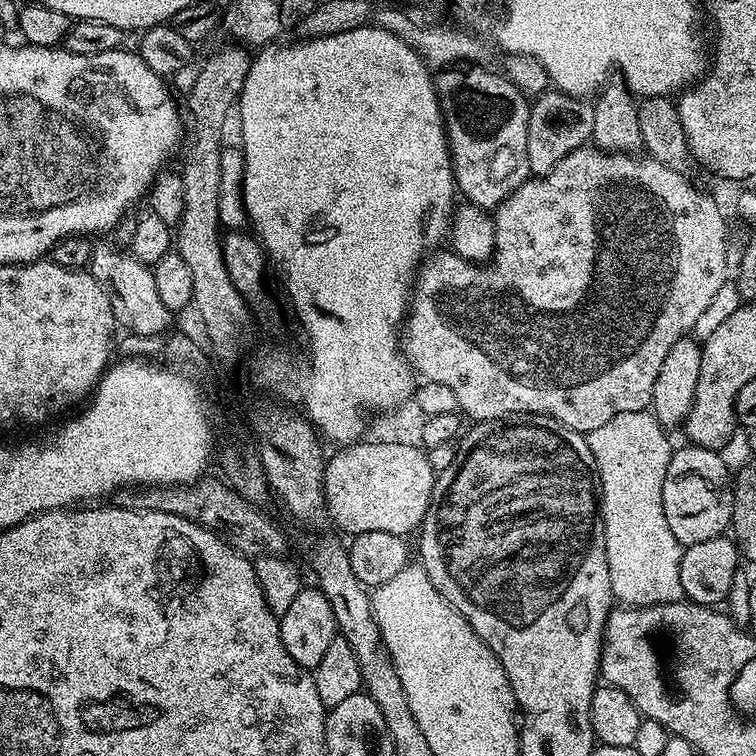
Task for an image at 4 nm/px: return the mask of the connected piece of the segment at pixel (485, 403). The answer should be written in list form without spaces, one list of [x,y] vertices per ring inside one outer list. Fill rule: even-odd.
[[[595,146],[575,148],[570,154],[566,154],[566,158],[562,158],[562,162],[558,162],[558,166],[554,166],[554,170],[550,170],[550,174],[525,180],[522,186],[518,186],[494,209],[494,219],[496,221],[496,250],[493,252],[490,262],[485,264],[471,264],[469,260],[462,258],[459,254],[451,250],[433,251],[431,255],[425,259],[424,263],[420,265],[417,271],[416,279],[412,285],[412,295],[410,297],[406,319],[402,325],[402,351],[405,360],[407,360],[409,365],[414,369],[415,375],[430,382],[439,382],[441,386],[447,386],[454,394],[457,409],[459,409],[465,417],[468,415],[470,418],[469,421],[472,422],[479,422],[481,420],[502,420],[505,416],[519,416],[521,412],[533,412],[539,416],[554,418],[558,422],[562,422],[570,430],[587,434],[590,430],[598,430],[598,426],[603,426],[605,422],[610,422],[610,418],[614,418],[614,414],[645,411],[645,409],[651,405],[654,382],[658,379],[658,370],[662,370],[662,362],[666,359],[666,354],[670,354],[670,349],[674,347],[674,342],[685,339],[685,337],[695,329],[698,318],[702,318],[703,312],[706,311],[706,306],[710,306],[710,302],[714,302],[714,294],[718,294],[718,290],[722,290],[722,286],[730,276],[730,267],[727,264],[727,252],[730,247],[730,241],[728,241],[729,221],[718,212],[718,207],[715,206],[712,195],[709,195],[709,193],[704,190],[699,192],[679,171],[681,171],[679,167],[664,164],[662,161],[653,159],[652,156],[648,154],[604,152]]]

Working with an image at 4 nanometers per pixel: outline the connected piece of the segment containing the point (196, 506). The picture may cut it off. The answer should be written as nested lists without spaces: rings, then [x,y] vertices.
[[[201,478],[192,484],[175,486],[148,486],[141,490],[136,486],[125,486],[113,492],[110,500],[117,508],[138,508],[153,512],[178,514],[187,520],[193,520],[204,528],[211,528],[224,538],[240,553],[249,558],[261,556],[283,557],[288,548],[288,536],[267,516],[259,512],[257,505],[245,496],[241,496],[231,483],[223,484],[220,480]]]

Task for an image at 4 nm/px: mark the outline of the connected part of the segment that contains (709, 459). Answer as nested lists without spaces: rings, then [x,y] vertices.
[[[695,446],[677,447],[670,458],[670,466],[666,466],[666,482],[662,482],[662,510],[666,514],[666,526],[674,538],[682,546],[706,542],[706,538],[725,535],[732,522],[732,494],[734,480],[728,476],[728,468],[719,451],[714,448],[698,448]]]

